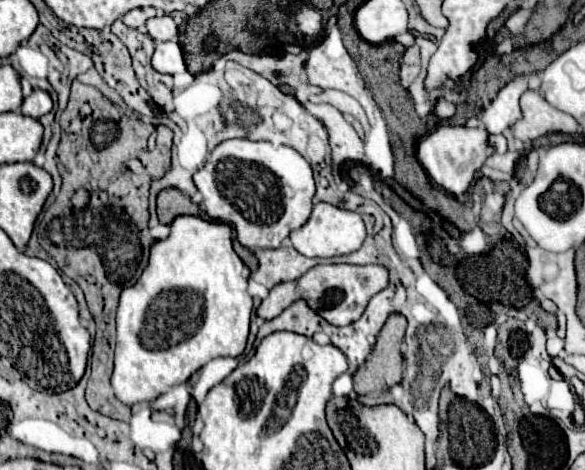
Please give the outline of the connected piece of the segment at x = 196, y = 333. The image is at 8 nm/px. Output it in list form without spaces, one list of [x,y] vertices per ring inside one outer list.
[[[176,216],[170,222],[170,234],[152,242],[148,266],[136,284],[124,288],[120,294],[114,372],[110,380],[116,398],[126,406],[154,402],[170,388],[186,382],[210,360],[218,356],[240,356],[248,340],[252,312],[248,274],[250,270],[232,248],[232,228],[226,222],[204,220],[200,216]]]

